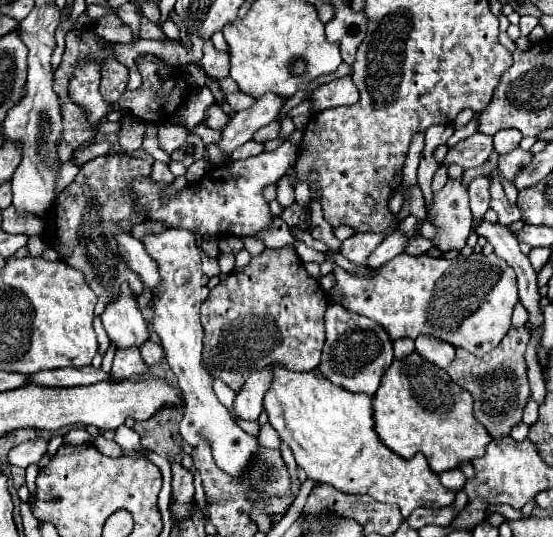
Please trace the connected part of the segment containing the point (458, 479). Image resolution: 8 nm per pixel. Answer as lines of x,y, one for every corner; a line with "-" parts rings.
459,468
449,470
449,472
441,472
439,478
441,478
441,484
447,486
449,490
461,490
463,484
465,484
465,476
463,476
463,472

